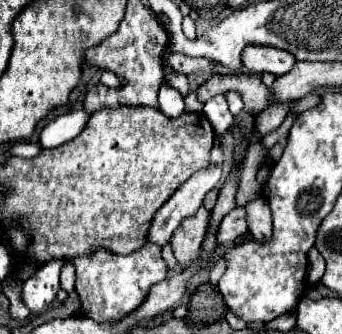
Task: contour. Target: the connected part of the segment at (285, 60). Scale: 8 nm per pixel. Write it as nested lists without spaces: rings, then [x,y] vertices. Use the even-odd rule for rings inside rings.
[[[250,45],[244,49],[242,61],[248,71],[272,73],[274,77],[288,73],[296,63],[296,59],[288,51],[280,51],[272,47],[256,47],[256,45]]]

